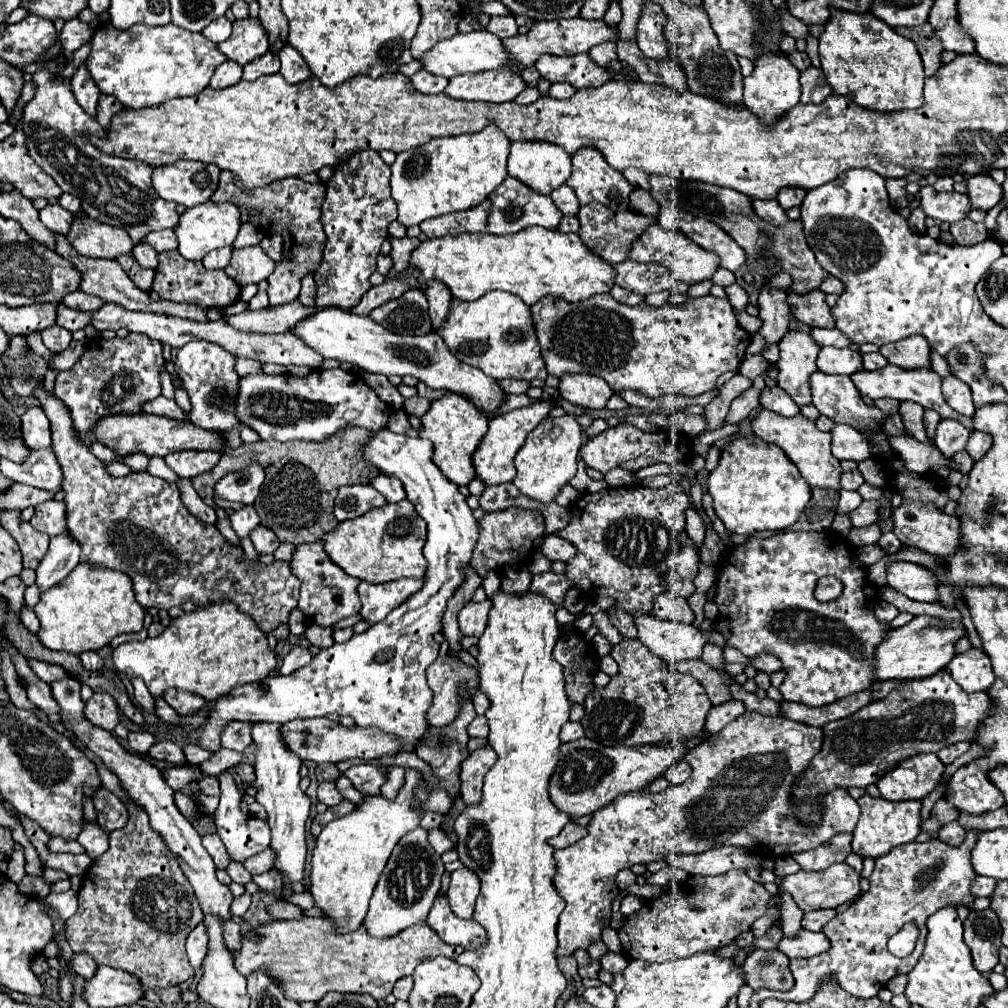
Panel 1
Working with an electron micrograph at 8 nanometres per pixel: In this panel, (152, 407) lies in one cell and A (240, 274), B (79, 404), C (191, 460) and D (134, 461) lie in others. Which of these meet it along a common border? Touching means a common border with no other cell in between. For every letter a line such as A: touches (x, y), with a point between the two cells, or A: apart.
A: apart
B: touches (147, 400)
C: apart
D: apart

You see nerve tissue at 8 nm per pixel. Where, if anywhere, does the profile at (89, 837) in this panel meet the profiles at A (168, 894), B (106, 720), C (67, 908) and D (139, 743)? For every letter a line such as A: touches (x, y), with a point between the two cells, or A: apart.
A: touches (107, 848)
B: apart
C: apart
D: apart

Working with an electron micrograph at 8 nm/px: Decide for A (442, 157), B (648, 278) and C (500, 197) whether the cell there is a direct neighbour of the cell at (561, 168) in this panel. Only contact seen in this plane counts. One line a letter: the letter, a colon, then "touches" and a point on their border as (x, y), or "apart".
A: touches (507, 158)
B: apart
C: touches (528, 186)

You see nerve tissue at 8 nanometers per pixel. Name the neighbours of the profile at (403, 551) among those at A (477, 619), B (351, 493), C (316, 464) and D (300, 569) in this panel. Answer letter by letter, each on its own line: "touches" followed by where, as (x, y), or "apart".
A: apart
B: touches (363, 514)
C: touches (329, 531)
D: touches (335, 564)

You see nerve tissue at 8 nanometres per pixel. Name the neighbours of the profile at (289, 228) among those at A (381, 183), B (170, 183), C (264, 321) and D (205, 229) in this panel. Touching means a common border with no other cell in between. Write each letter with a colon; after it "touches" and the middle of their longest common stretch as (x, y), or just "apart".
A: touches (322, 228)
B: touches (217, 184)
C: touches (282, 304)
D: touches (231, 203)

